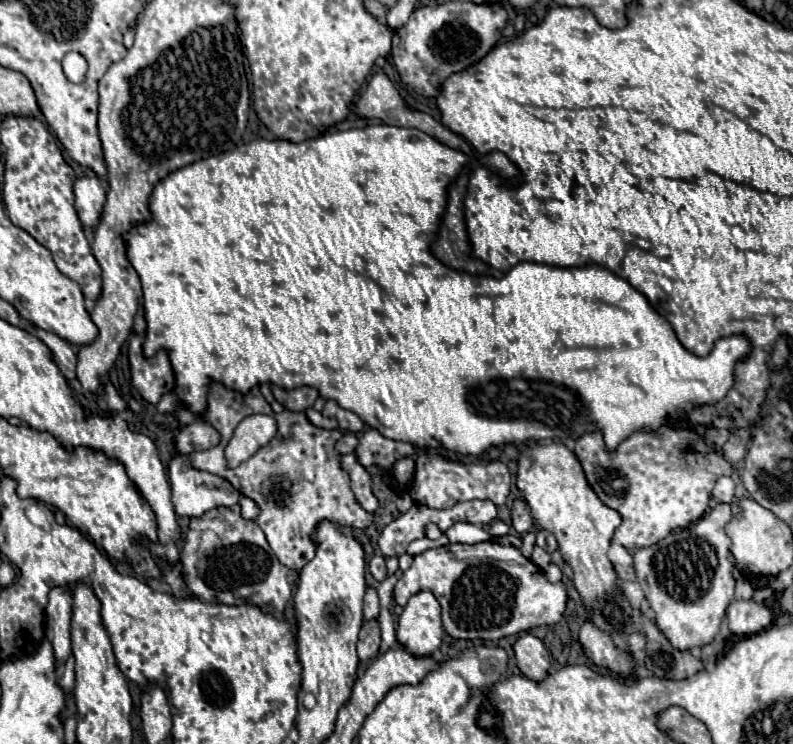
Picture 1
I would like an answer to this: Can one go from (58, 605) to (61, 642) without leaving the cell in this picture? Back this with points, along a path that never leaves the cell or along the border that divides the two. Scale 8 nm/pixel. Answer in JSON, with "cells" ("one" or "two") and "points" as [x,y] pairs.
{"cells":"one","points":[[58,622]]}

